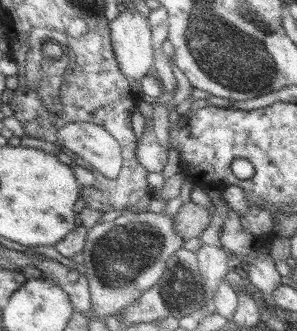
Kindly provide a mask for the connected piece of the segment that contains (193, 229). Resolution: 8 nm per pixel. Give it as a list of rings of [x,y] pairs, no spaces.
[[[192,201],[183,203],[174,215],[173,228],[185,241],[199,238],[211,222],[211,214],[203,206]]]

